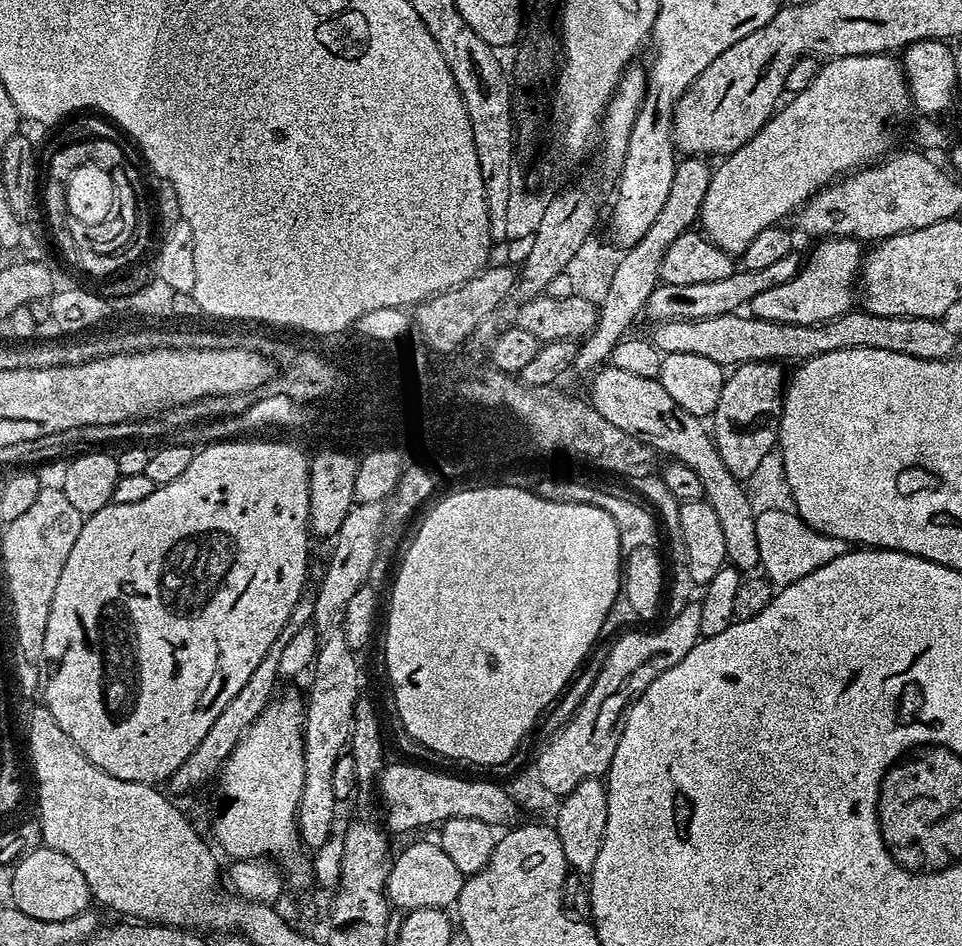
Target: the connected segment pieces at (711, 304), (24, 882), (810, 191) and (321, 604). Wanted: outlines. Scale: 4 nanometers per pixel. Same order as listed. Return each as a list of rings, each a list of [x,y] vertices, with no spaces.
[[[795,251],[787,252],[778,262],[770,262],[770,266],[762,266],[762,270],[734,270],[730,278],[718,278],[718,282],[694,282],[691,286],[674,286],[663,282],[657,283],[656,288],[645,301],[643,311],[648,314],[649,321],[661,320],[697,320],[698,318],[714,318],[727,312],[743,309],[754,294],[762,294],[762,290],[770,290],[773,286],[782,286],[798,274],[802,263],[801,257],[796,257]]]
[[[37,846],[24,852],[12,869],[11,903],[22,910],[22,914],[30,914],[30,918],[62,922],[62,918],[74,918],[74,914],[89,911],[93,903],[86,878],[82,878],[82,870],[78,870],[78,866],[74,866],[66,854],[58,854],[58,850]]]
[[[892,54],[829,59],[819,65],[809,85],[791,98],[793,100],[773,114],[762,130],[746,142],[746,146],[728,153],[717,163],[720,165],[712,168],[710,186],[706,186],[706,196],[702,198],[698,224],[705,237],[723,252],[744,252],[761,230],[779,225],[783,216],[799,209],[819,188],[825,188],[841,176],[881,159],[893,147],[892,123],[910,111],[907,78],[901,61]]]
[[[382,502],[356,503],[352,506],[342,526],[334,537],[335,546],[322,578],[318,596],[315,595],[313,625],[320,630],[335,625],[344,612],[353,594],[367,585],[370,572],[374,566],[382,534],[382,526],[386,523],[386,508]]]

